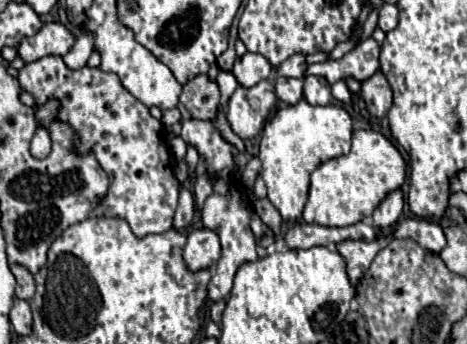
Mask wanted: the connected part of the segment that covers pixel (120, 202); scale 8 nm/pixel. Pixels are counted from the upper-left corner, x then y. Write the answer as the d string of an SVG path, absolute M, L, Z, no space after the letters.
M42 58L26 64L18 80L22 90L32 94L36 106L48 100L60 102L56 120L68 124L78 134L76 152L94 152L100 168L110 176L110 188L98 202L104 208L102 216L124 218L138 238L172 228L180 182L174 170L168 168L172 154L166 142L166 128L122 86L116 74L90 66L70 70L62 58Z

